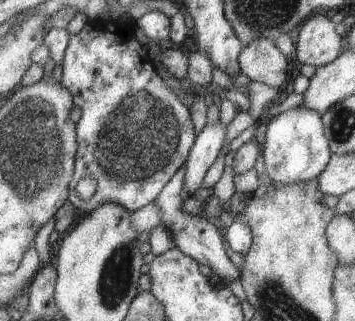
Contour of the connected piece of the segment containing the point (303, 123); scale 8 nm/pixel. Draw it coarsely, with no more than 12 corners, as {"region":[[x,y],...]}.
{"region":[[297,107],[267,126],[271,182],[318,179],[333,156],[322,114]]}

